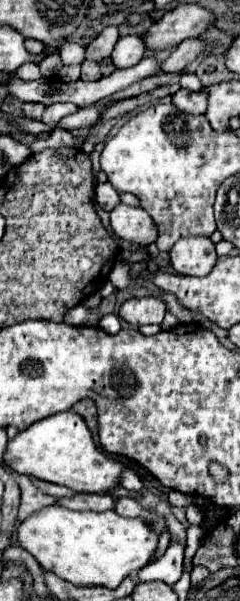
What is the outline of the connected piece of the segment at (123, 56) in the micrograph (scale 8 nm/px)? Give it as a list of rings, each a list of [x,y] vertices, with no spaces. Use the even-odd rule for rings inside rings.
[[[121,37],[113,49],[113,65],[117,69],[127,69],[137,65],[139,59],[145,55],[145,43],[141,37]]]

